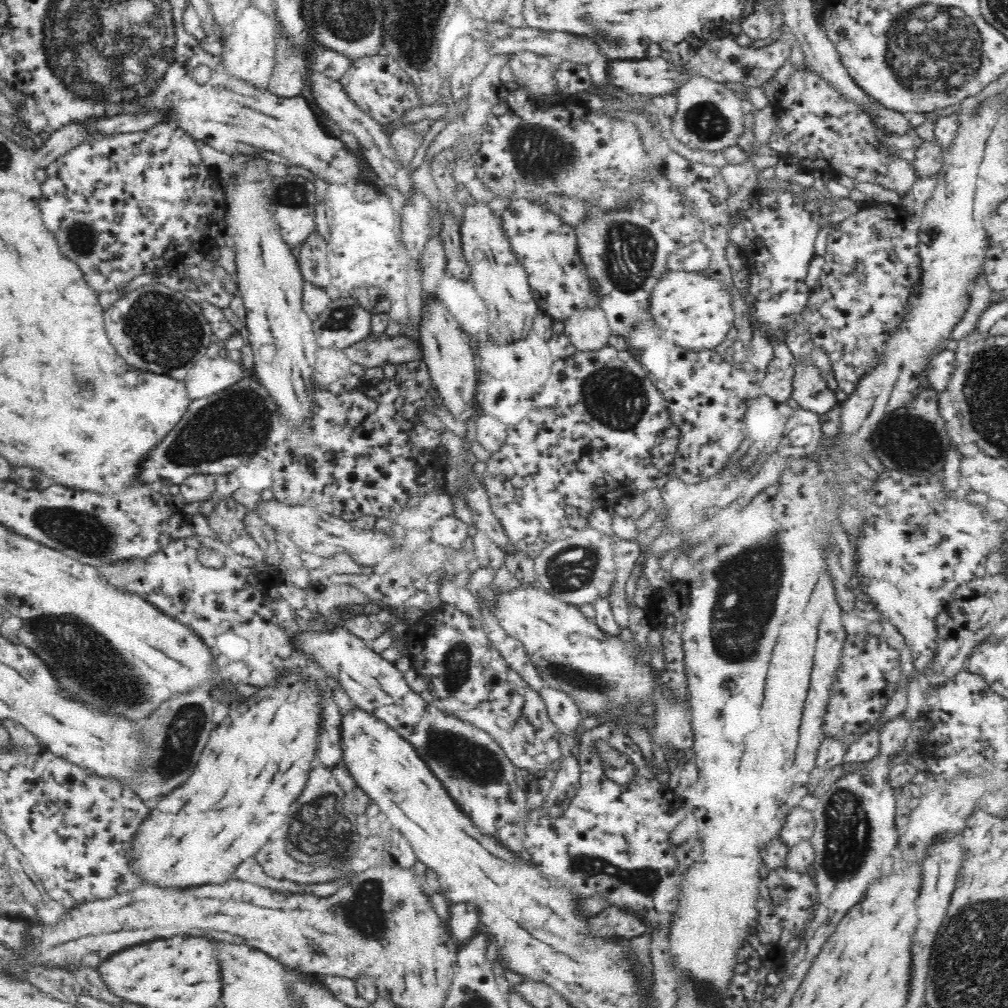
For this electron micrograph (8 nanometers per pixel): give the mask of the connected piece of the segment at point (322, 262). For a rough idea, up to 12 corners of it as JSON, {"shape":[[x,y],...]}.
{"shape":[[313,233],[298,268],[306,281],[332,288],[326,243]]}

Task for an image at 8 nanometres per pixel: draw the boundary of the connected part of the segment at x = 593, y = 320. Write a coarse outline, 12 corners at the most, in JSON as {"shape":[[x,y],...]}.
{"shape":[[598,306],[561,324],[580,351],[606,346],[612,334]]}

